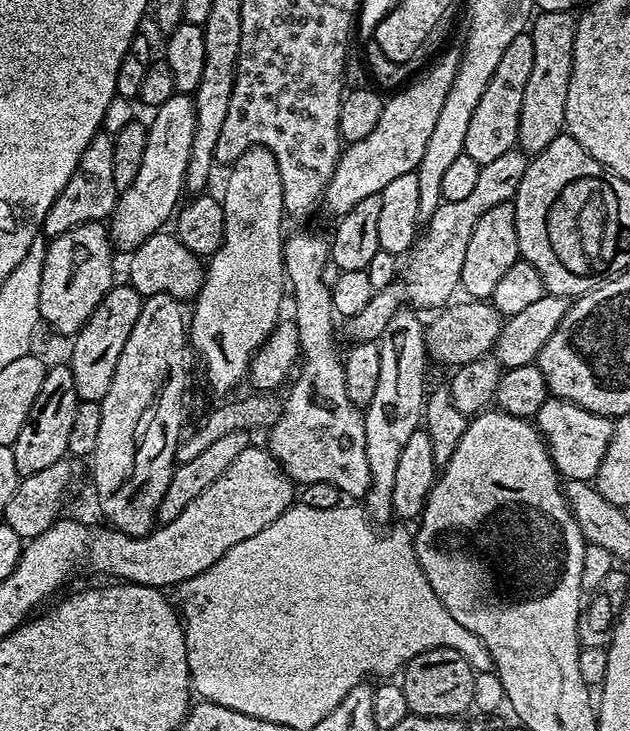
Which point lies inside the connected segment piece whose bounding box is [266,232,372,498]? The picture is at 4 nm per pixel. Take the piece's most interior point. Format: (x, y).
(320, 436)

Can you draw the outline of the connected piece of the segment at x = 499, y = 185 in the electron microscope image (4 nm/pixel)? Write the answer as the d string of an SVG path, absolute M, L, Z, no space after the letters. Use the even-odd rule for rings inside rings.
M519 147L511 148L506 154L494 158L494 162L480 165L478 183L467 198L459 202L444 200L434 210L434 214L423 225L422 231L417 235L412 251L407 253L408 273L399 282L377 289L369 305L358 314L347 319L346 330L355 343L362 341L377 341L384 335L390 318L406 305L416 310L438 310L445 307L460 288L462 278L462 262L466 262L466 249L470 246L470 234L474 234L474 226L478 226L478 218L486 214L499 204L506 204L516 199L518 185L522 183L522 174L526 174L530 156L521 152ZM408 303L409 304L406 304Z

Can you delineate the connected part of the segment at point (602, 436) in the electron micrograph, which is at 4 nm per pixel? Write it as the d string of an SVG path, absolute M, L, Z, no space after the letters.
M549 398L538 406L534 423L548 448L553 466L565 481L595 481L598 466L602 466L602 458L606 458L606 446L610 446L613 417L582 410L582 406L569 400Z

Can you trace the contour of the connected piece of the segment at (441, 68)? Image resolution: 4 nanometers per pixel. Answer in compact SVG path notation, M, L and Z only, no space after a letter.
M459 51L448 52L433 68L426 69L421 76L419 73L407 86L393 91L389 95L392 97L384 100L381 118L374 130L341 151L340 161L336 163L322 201L323 207L333 212L333 217L346 215L358 206L358 202L362 202L362 198L370 198L370 194L380 194L389 182L398 178L398 174L410 174L416 170L418 162L422 162L426 141L438 122L438 114L442 114L446 94L450 94L460 58Z

